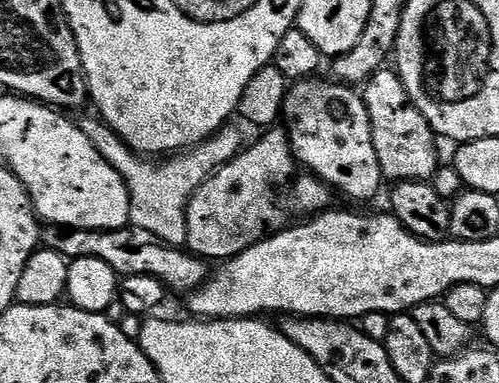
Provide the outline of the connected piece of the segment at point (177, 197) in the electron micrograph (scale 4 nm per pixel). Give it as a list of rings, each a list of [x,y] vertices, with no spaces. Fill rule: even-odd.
[[[97,116],[81,118],[80,124],[84,135],[92,141],[92,147],[116,167],[128,187],[130,196],[130,225],[140,231],[146,231],[163,245],[182,247],[186,244],[188,235],[188,203],[192,195],[212,176],[220,167],[224,167],[234,157],[238,156],[244,148],[242,133],[234,126],[227,123],[207,141],[196,145],[192,149],[179,151],[165,159],[154,160],[149,156],[138,153],[124,139],[112,131],[106,122]],[[158,161],[158,162],[154,162]]]

